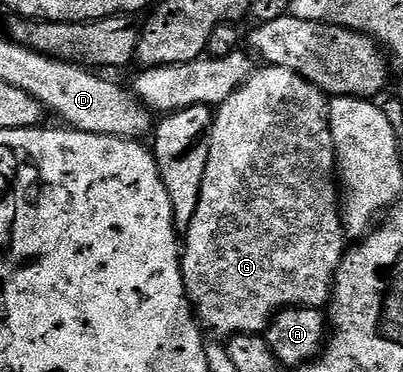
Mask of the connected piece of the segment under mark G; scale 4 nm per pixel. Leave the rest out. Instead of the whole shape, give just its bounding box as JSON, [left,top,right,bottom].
[181,65,348,334]

